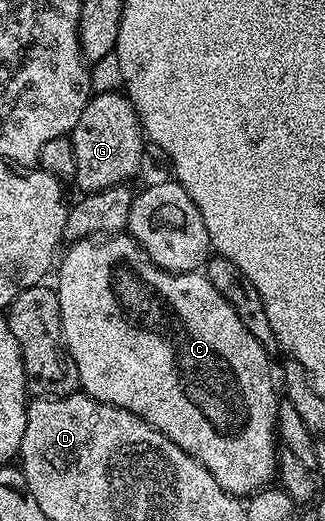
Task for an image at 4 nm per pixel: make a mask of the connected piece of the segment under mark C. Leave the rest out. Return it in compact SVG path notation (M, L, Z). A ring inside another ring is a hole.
M105 235L100 239L82 240L80 243L74 244L72 248L73 250L71 250L65 258L63 258L64 256L60 258L59 264L56 266L55 274L57 273L57 281L55 280L55 288L57 291L57 298L59 299L59 311L61 312L61 322L63 323L65 345L69 349L71 359L77 368L77 374L81 380L80 388L84 393L86 393L88 397L95 398L96 401L102 401L108 405L114 405L120 409L131 411L137 415L139 419L143 419L147 423L151 423L151 427L155 427L160 433L167 435L167 439L171 439L171 443L175 443L179 447L183 447L183 451L187 451L196 459L196 461L199 462L200 465L207 467L207 471L211 471L211 475L215 475L215 483L219 483L219 487L223 487L223 491L232 493L235 497L245 499L256 493L257 490L266 488L266 486L274 480L277 472L277 456L279 448L279 438L277 436L277 407L279 404L279 389L278 386L277 389L273 386L273 377L269 374L269 361L271 361L271 355L265 352L263 347L259 345L258 340L255 339L255 336L251 335L250 331L247 331L242 320L239 319L238 315L235 315L235 309L231 307L231 303L229 303L227 299L225 299L223 295L221 295L219 291L211 285L204 272L168 273L167 271L160 269L160 267L155 263L151 263L148 255L142 251L139 247L139 243L134 239L134 237L128 235Z

